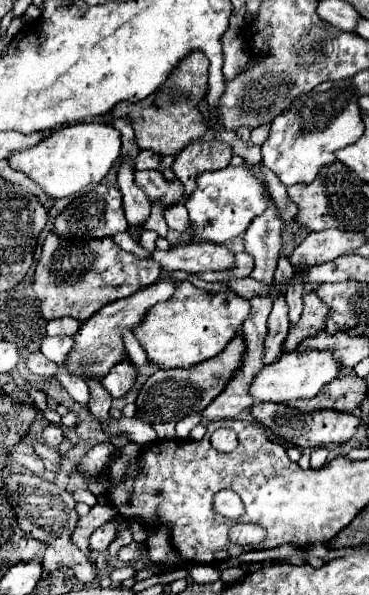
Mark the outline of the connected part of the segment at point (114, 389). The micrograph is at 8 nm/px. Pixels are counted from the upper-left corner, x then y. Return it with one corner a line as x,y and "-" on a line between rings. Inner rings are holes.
124,357
104,379
102,379
102,385
104,385
104,389
112,395
112,397
124,397
130,389
132,389
132,385
134,385
134,381
136,381
136,373
138,373
138,369
130,363
130,359
128,357

